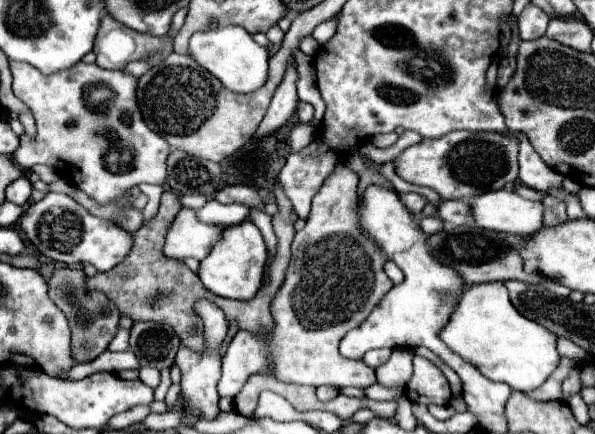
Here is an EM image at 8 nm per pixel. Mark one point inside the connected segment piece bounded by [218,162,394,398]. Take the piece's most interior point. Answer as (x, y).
(336, 277)

